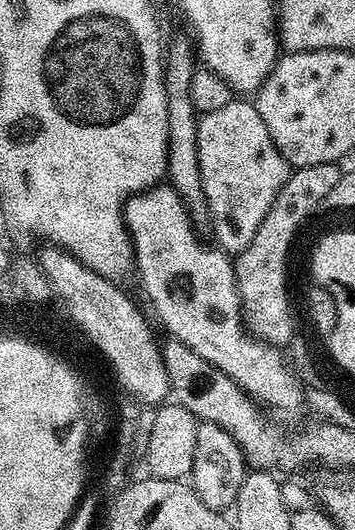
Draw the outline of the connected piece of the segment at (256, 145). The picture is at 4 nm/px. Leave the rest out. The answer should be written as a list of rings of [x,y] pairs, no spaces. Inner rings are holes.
[[[235,100],[227,104],[227,108],[219,108],[219,112],[204,115],[197,123],[197,147],[203,192],[205,202],[209,205],[213,234],[217,237],[216,245],[230,256],[240,256],[252,244],[259,228],[265,223],[265,217],[281,195],[281,190],[288,184],[291,167],[279,148],[275,148],[271,132],[267,132],[267,124],[263,124],[263,116],[259,116],[252,101]]]

